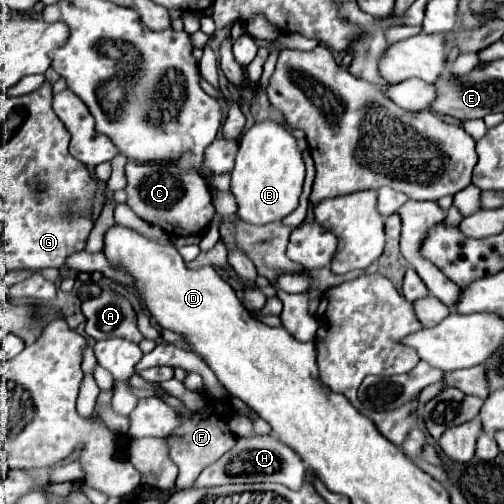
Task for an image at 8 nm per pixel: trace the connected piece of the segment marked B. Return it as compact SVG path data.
M275 121L255 123L239 141L235 169L231 171L231 193L235 195L237 215L251 225L267 225L287 217L299 203L305 179L305 163L297 151L291 131Z

